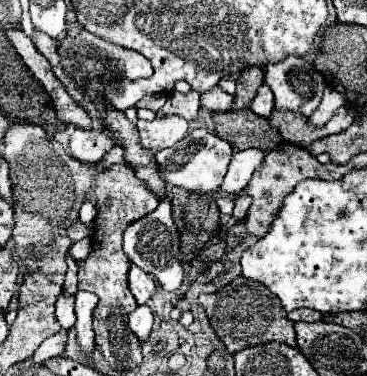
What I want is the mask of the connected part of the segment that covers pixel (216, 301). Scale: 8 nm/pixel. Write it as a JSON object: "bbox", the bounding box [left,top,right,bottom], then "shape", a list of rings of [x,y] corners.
{"bbox":[199,276,295,354],"shape":[[[239,276],[213,294],[201,294],[199,304],[203,304],[211,326],[223,340],[227,352],[231,354],[273,340],[295,346],[293,322],[287,318],[287,312],[279,306],[279,300],[259,282],[251,282],[245,276]]]}

